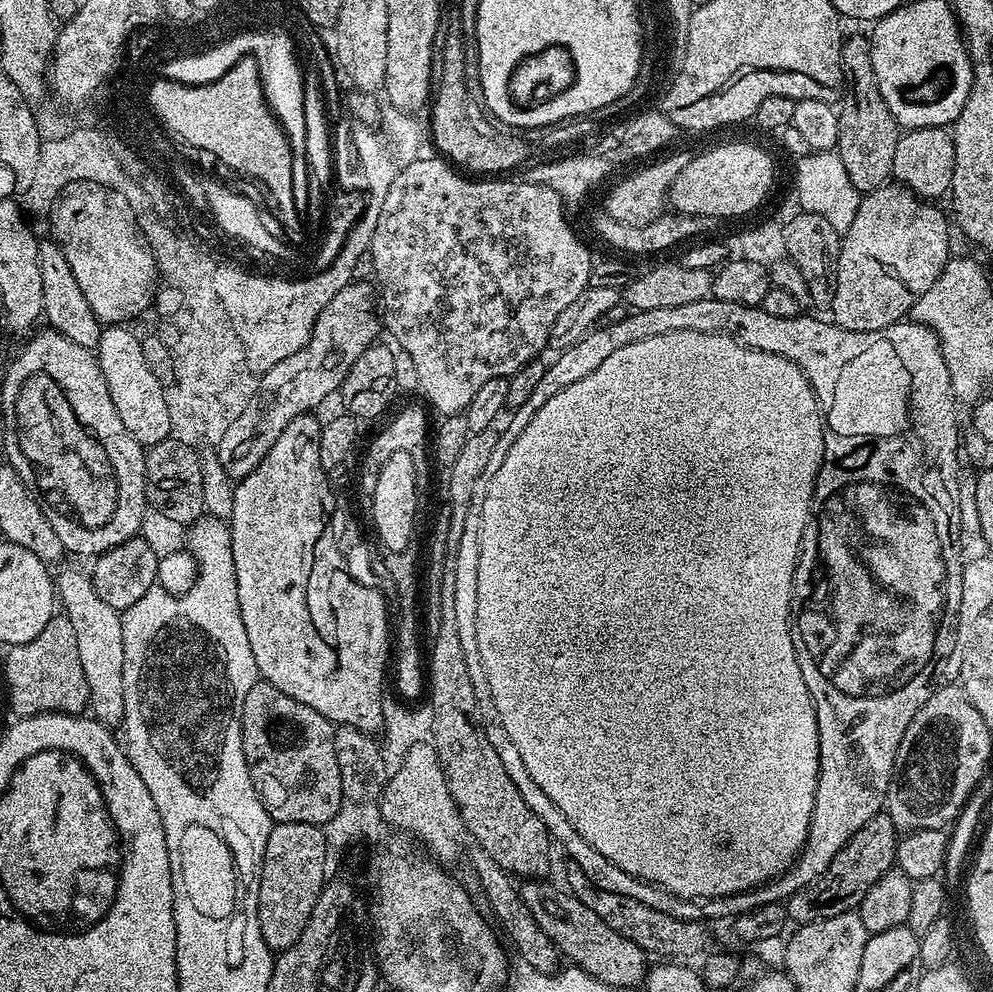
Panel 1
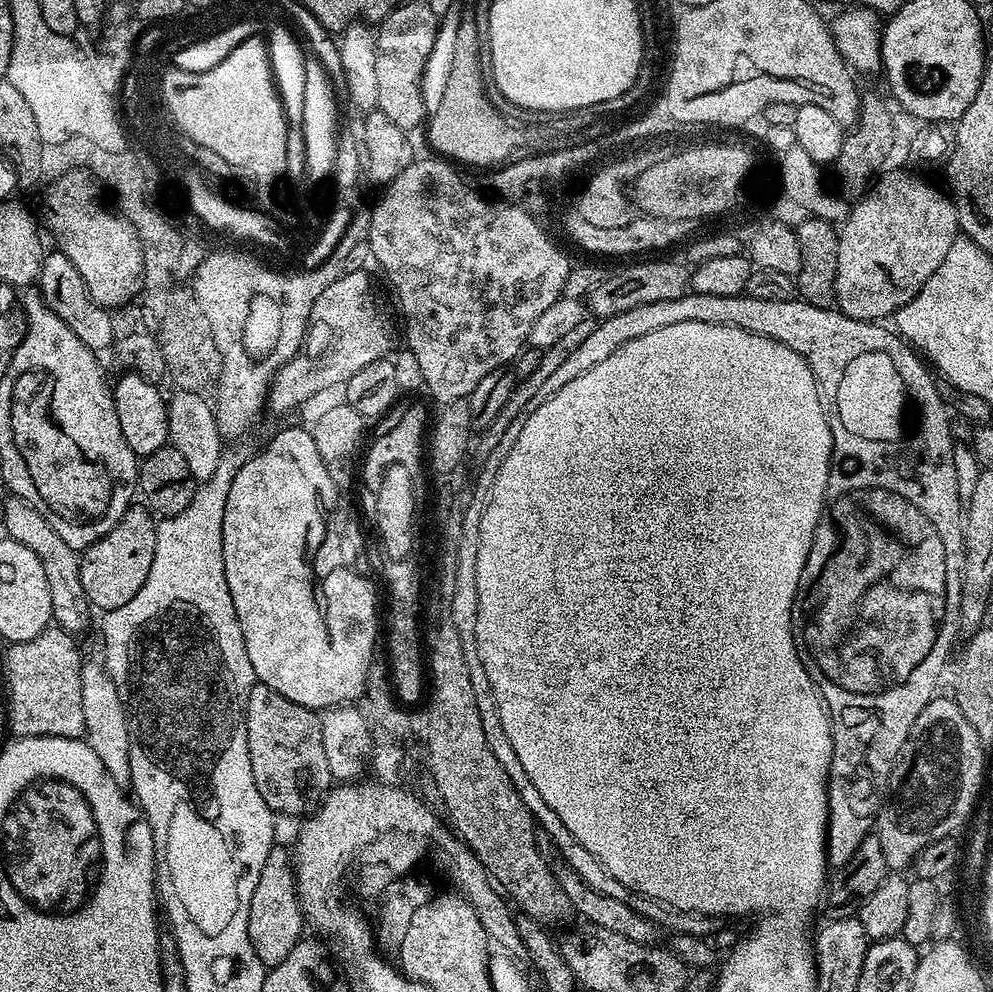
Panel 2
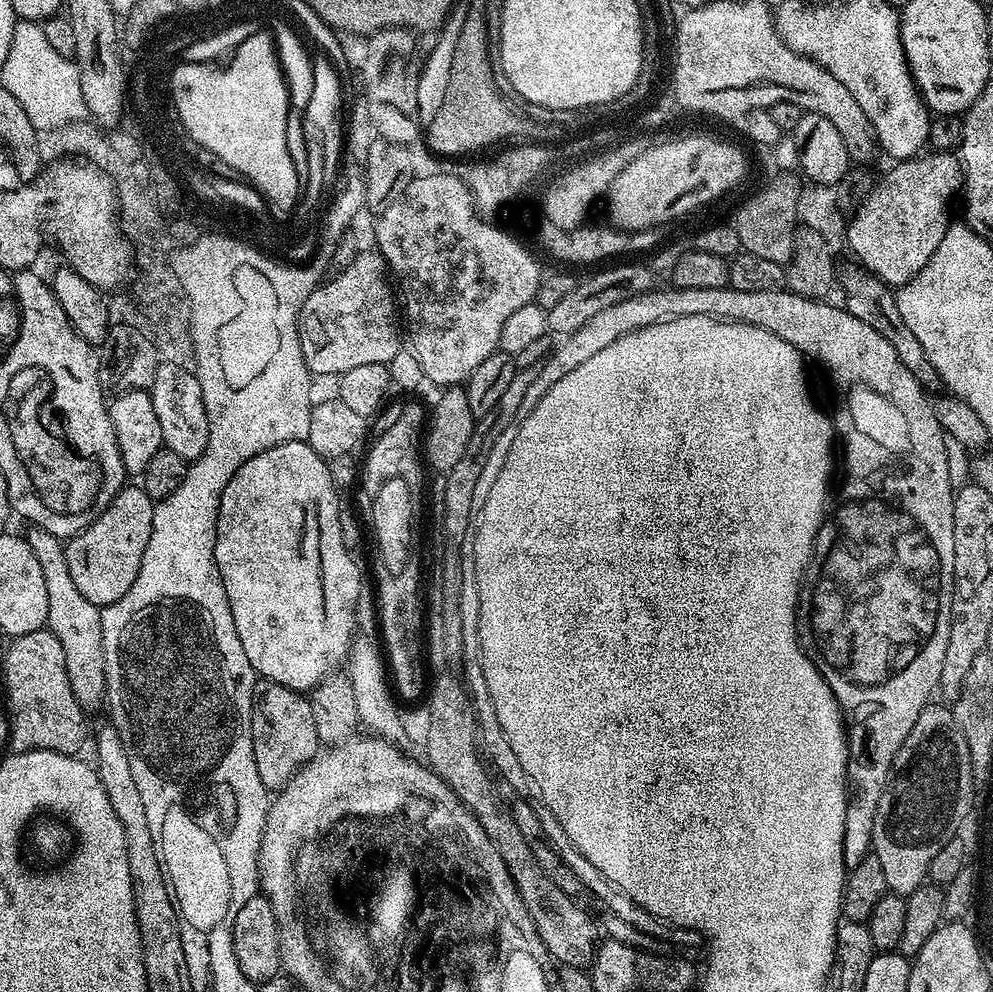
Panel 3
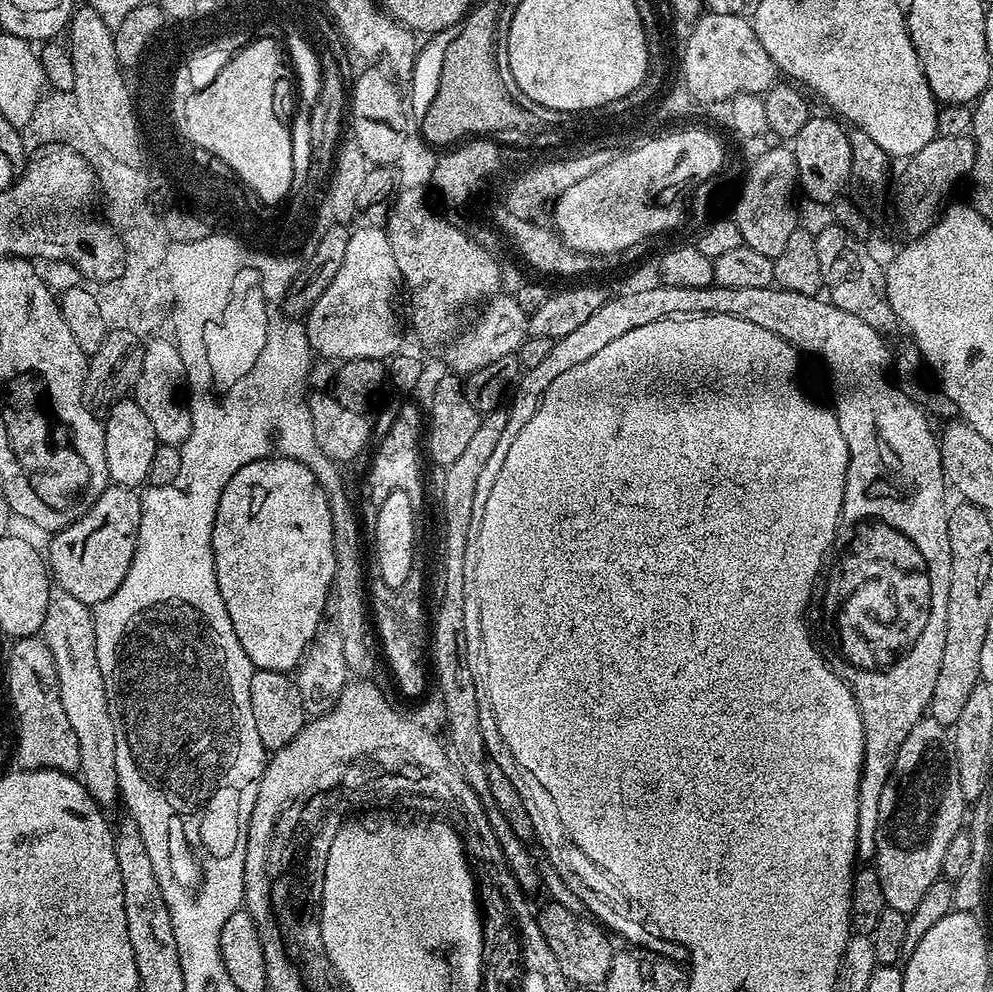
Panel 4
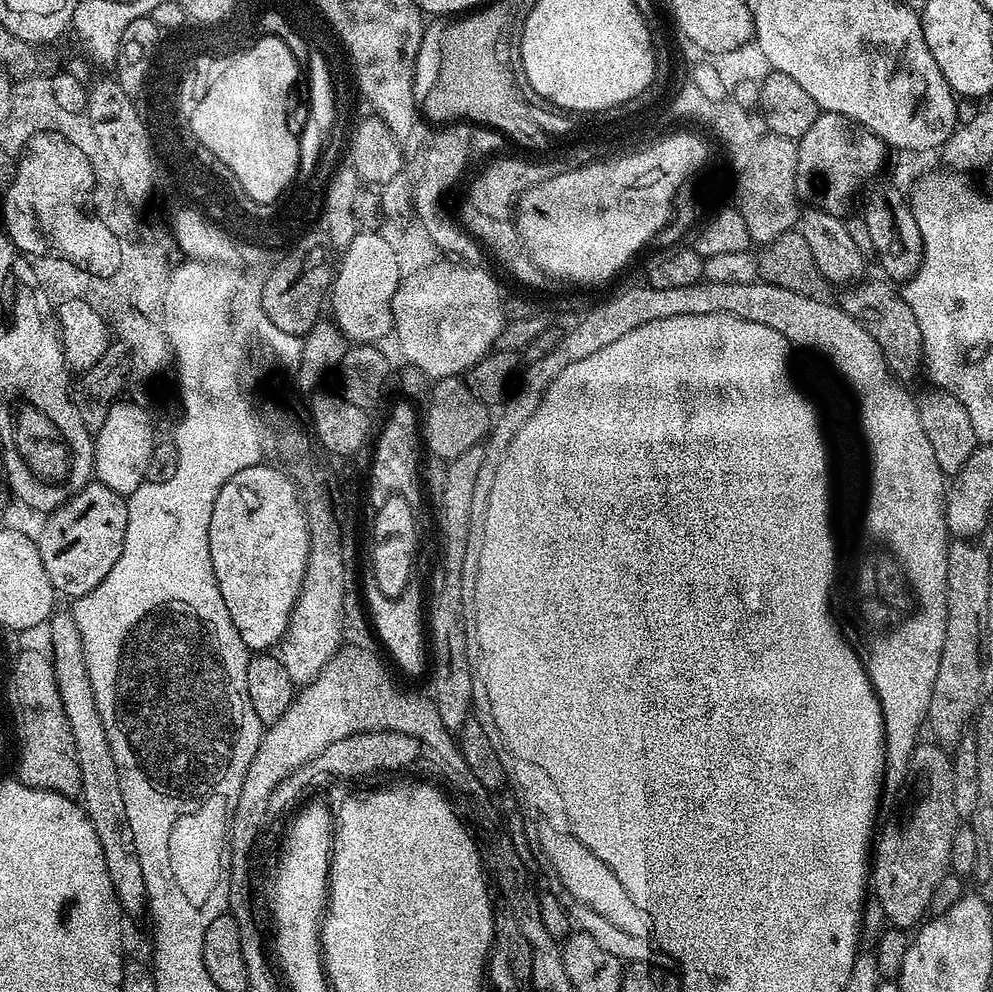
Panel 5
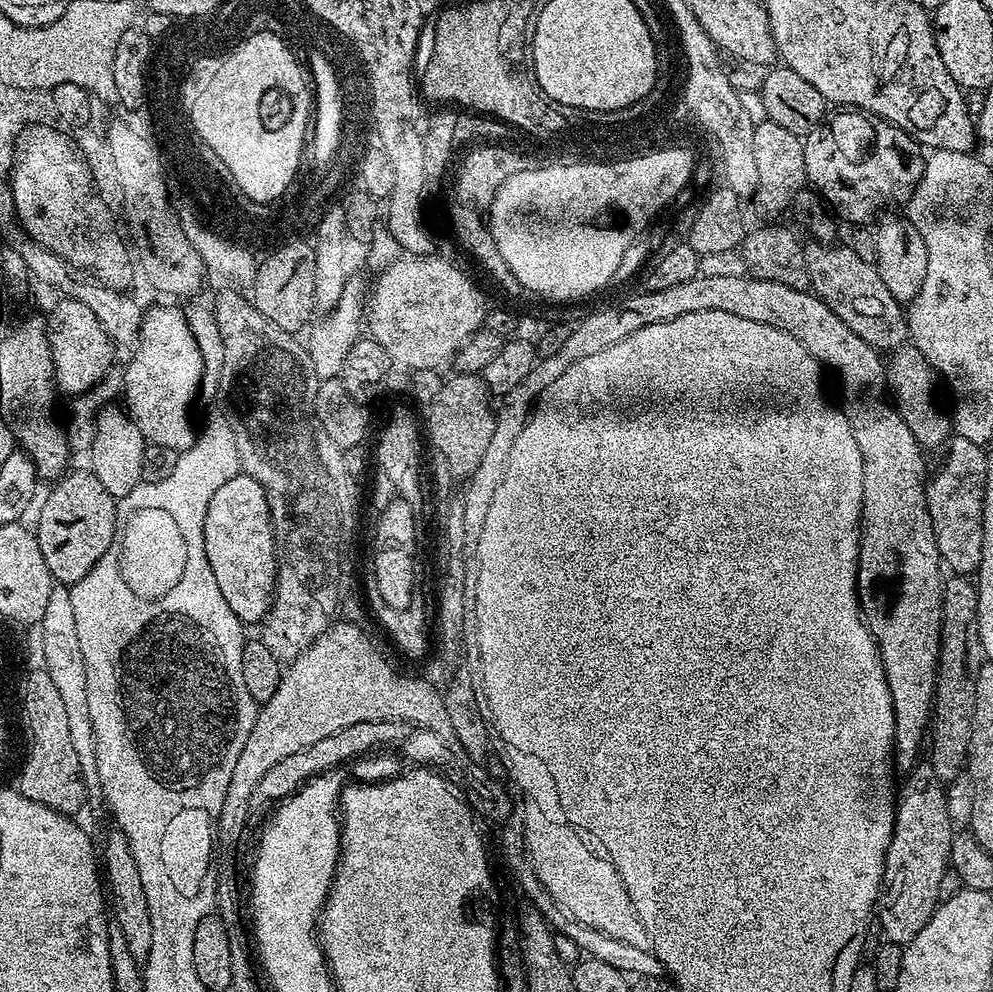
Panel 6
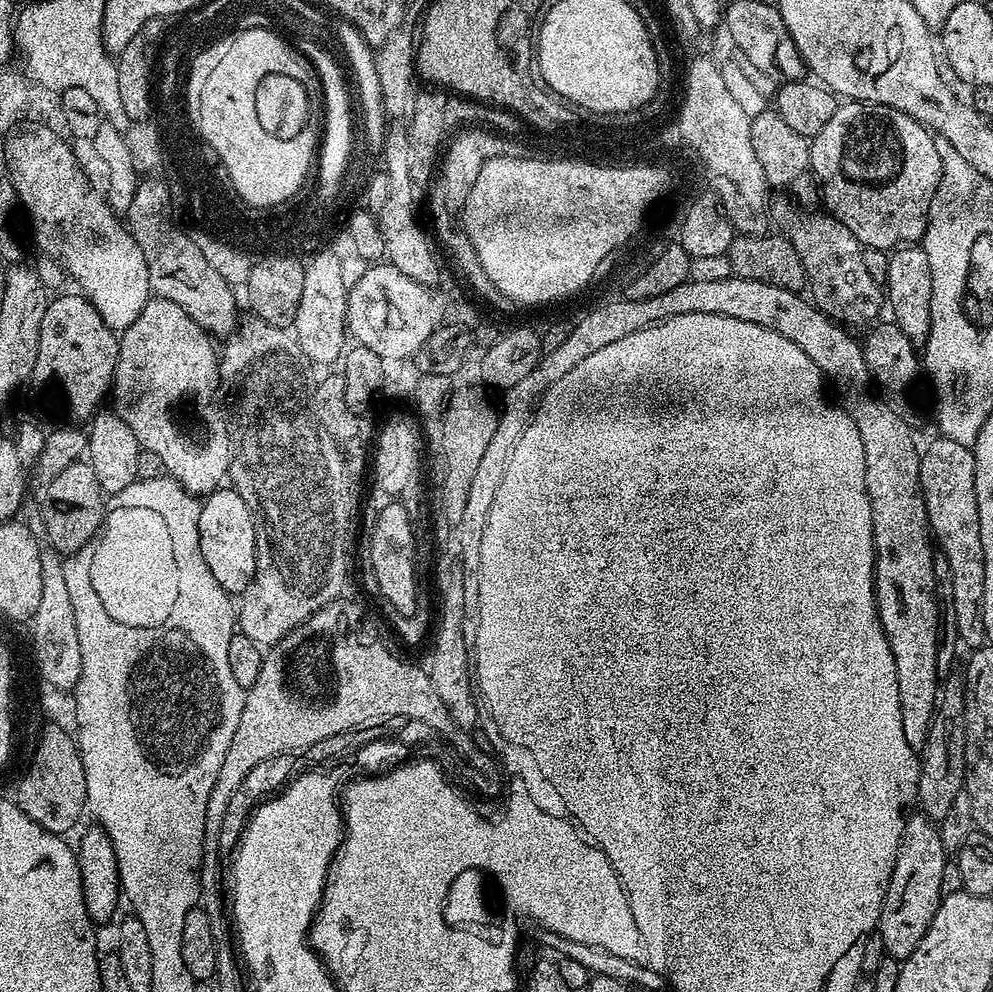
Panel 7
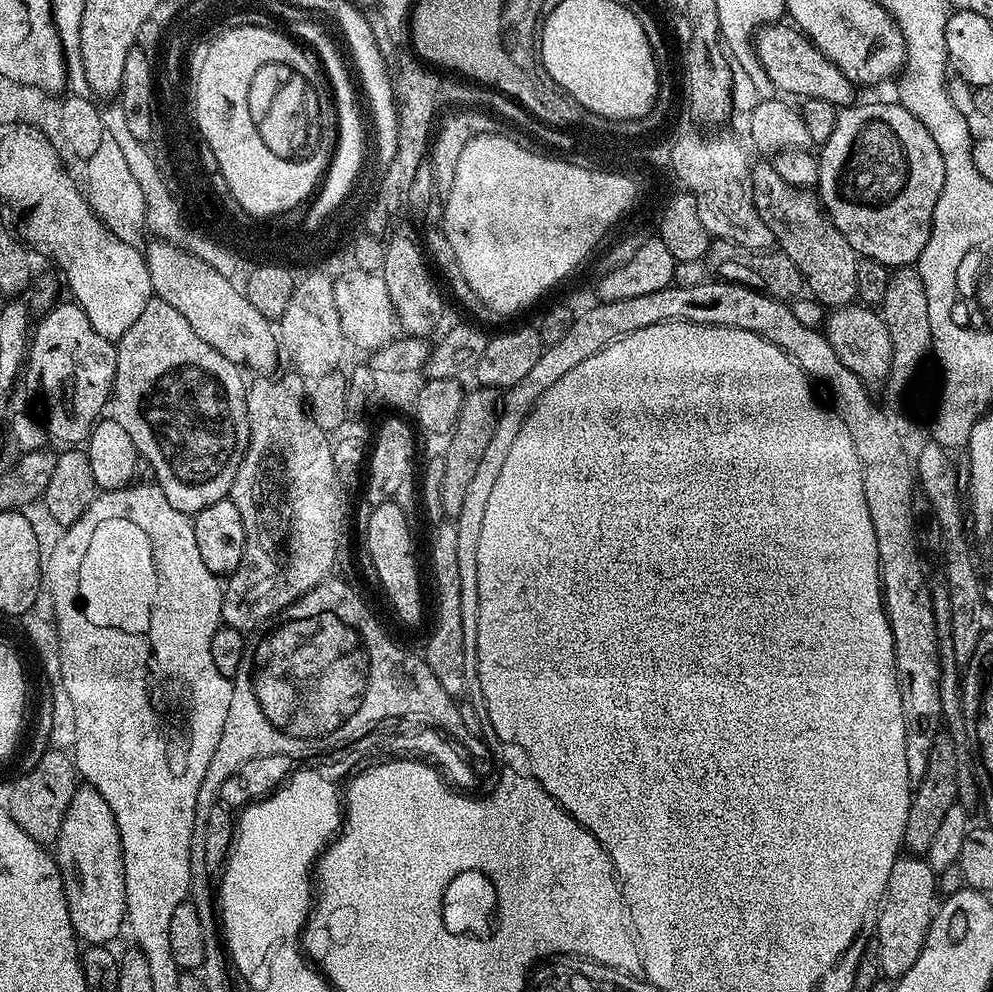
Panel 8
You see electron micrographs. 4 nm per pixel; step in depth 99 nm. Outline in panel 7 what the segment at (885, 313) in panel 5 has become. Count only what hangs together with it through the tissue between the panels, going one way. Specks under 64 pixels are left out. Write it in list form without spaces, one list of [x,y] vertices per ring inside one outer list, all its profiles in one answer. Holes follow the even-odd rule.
[[[787,195],[777,196],[780,197],[777,200],[775,197],[770,204],[770,220],[775,227],[777,224],[784,231],[783,239],[790,241],[794,250],[798,250],[807,291],[812,291],[812,303],[841,325],[871,325],[877,319],[875,316],[880,312],[880,304],[882,308],[882,288],[876,285],[864,261],[866,252],[858,238],[854,238],[854,234],[850,234],[850,230],[846,230],[846,226],[842,226],[835,216],[820,210],[805,210]]]

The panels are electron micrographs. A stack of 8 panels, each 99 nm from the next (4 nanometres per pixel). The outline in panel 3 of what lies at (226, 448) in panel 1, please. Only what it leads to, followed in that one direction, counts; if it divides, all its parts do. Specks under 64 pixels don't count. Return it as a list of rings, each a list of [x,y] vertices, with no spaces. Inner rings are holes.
[[[361,251],[358,258],[350,266],[335,273],[336,276],[332,280],[330,278],[317,285],[317,288],[303,303],[297,324],[303,358],[313,375],[333,374],[333,376],[339,376],[346,370],[366,366],[367,363],[387,364],[402,347],[396,318],[398,304],[397,301],[396,304],[394,302],[396,296],[390,281],[388,267],[380,253],[371,251]]]

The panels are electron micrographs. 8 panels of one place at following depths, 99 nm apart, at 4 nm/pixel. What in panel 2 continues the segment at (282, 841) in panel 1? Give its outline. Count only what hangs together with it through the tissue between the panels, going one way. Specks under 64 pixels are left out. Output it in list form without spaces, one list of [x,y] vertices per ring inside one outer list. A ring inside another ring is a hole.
[[[274,846],[266,858],[266,866],[262,866],[262,874],[258,874],[258,886],[254,886],[254,898],[250,898],[250,918],[248,919],[248,937],[250,946],[254,946],[254,954],[264,963],[265,969],[278,966],[294,950],[299,942],[304,928],[304,911],[300,909],[298,894],[296,893],[296,870],[294,856],[281,846]]]

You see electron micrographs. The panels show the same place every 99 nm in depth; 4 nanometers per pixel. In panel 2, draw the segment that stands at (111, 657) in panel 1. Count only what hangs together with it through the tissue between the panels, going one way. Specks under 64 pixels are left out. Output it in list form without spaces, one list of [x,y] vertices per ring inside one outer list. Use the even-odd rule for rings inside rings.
[[[99,659],[83,661],[82,674],[82,718],[84,719],[84,736],[88,744],[102,758],[106,770],[114,782],[121,786],[131,785],[130,778],[130,734],[128,733],[128,710],[123,696],[118,694],[118,686],[110,678],[108,669]]]

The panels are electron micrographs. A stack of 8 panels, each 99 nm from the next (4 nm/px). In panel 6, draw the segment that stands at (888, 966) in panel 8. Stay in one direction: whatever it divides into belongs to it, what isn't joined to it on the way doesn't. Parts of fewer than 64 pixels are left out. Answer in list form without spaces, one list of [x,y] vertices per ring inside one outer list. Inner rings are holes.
[[[920,762],[907,773],[908,781],[898,792],[896,805],[896,821],[890,838],[890,846],[884,863],[884,883],[880,885],[880,899],[878,901],[878,922],[884,931],[883,939],[889,944],[909,944],[930,922],[936,913],[936,905],[940,903],[938,885],[944,871],[950,866],[948,855],[954,835],[954,825],[950,822],[950,814],[946,814],[946,784],[938,778],[931,763]]]

